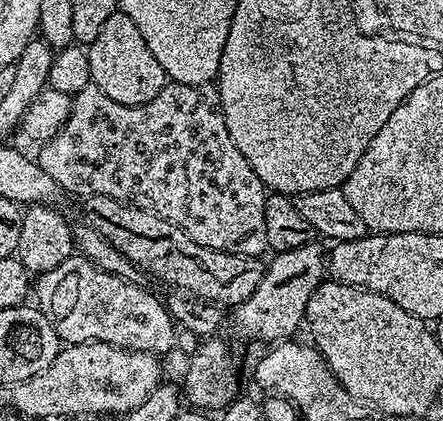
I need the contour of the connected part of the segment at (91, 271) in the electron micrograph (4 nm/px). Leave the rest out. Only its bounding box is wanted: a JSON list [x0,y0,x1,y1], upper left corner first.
[34,253,178,357]

